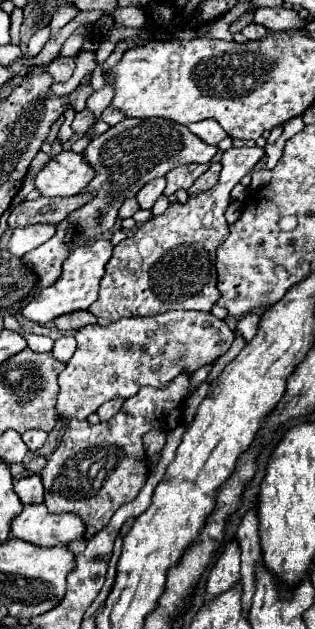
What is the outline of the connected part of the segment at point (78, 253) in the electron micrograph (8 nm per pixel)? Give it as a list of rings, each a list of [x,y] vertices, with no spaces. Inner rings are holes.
[[[94,239],[94,241],[88,241],[86,245],[76,247],[70,253],[70,257],[64,261],[64,265],[62,265],[64,271],[62,271],[60,279],[52,287],[40,291],[26,307],[22,307],[20,315],[28,321],[46,325],[58,315],[88,309],[92,305],[92,301],[96,301],[96,297],[98,297],[98,283],[104,277],[104,267],[110,261],[110,257],[112,257],[112,243],[108,239]]]

